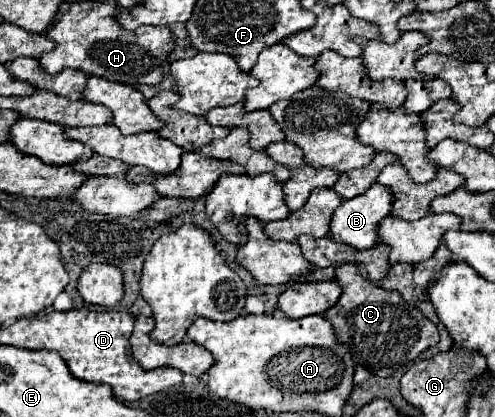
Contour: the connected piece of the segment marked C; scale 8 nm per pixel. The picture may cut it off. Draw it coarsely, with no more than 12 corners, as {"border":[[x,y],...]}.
{"border":[[338,267],[338,341],[390,377],[438,343],[420,309]]}

